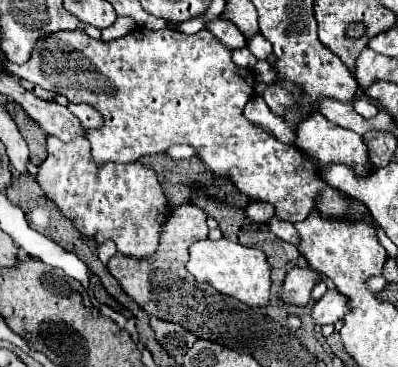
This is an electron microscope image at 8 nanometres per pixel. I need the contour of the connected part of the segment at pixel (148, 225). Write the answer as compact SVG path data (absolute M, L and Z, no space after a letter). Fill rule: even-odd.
M48 136L48 158L38 166L36 180L64 216L70 218L84 236L94 238L98 244L114 240L118 252L136 258L148 256L158 248L160 226L170 216L170 210L156 174L140 162L94 166L90 162L88 140L76 138L62 144L54 136Z

